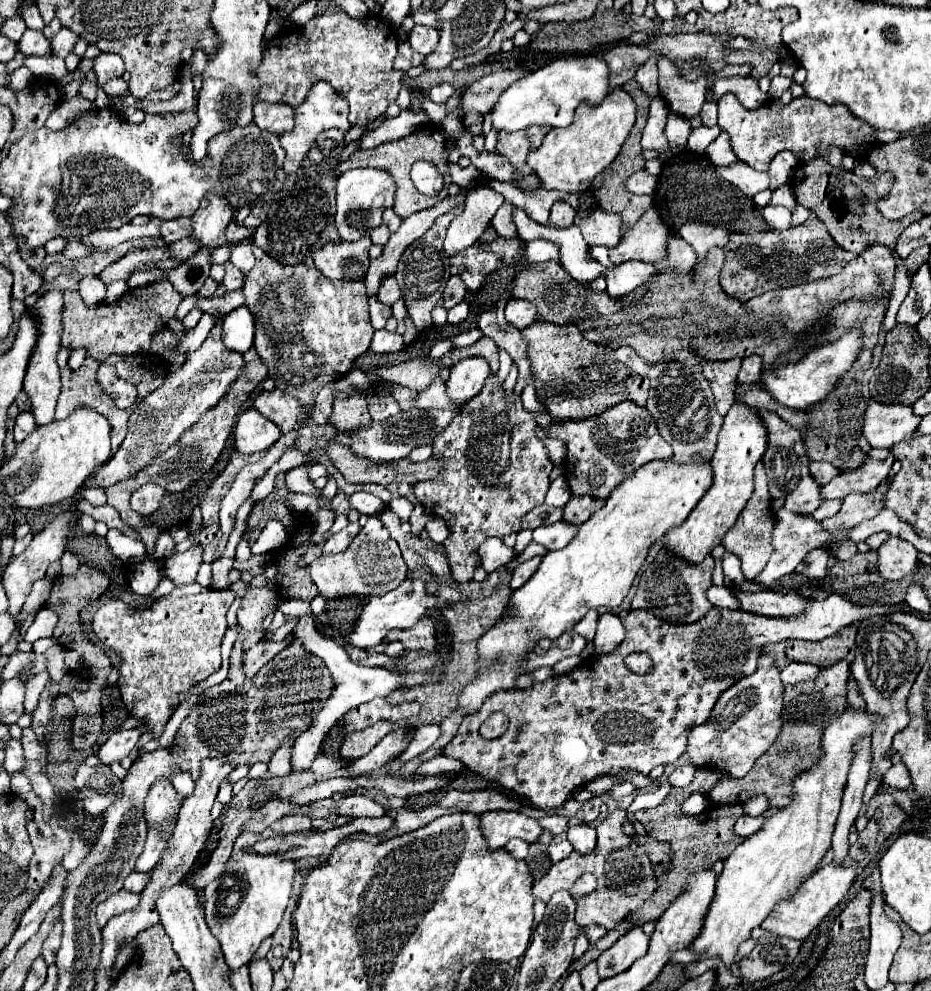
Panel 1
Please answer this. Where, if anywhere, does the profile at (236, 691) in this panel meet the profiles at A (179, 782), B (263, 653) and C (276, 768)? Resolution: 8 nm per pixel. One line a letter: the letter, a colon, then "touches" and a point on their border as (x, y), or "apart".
A: touches (189, 773)
B: touches (243, 668)
C: touches (279, 747)

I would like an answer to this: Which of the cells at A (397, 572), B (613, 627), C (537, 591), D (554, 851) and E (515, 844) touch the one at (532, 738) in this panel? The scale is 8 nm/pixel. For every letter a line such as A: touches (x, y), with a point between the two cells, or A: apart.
A: apart
B: touches (618, 645)
C: touches (486, 697)
D: apart
E: apart

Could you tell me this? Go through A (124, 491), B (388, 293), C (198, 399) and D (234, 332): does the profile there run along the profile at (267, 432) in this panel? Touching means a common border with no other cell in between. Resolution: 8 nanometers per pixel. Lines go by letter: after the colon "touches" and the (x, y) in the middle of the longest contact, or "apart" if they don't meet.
A: touches (234, 422)
B: apart
C: apart
D: apart

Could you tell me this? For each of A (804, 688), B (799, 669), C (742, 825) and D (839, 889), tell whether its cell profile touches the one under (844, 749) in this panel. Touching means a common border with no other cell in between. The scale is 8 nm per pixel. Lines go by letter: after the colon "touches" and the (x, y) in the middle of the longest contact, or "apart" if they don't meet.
A: touches (815, 763)
B: apart
C: touches (756, 831)
D: touches (785, 899)

